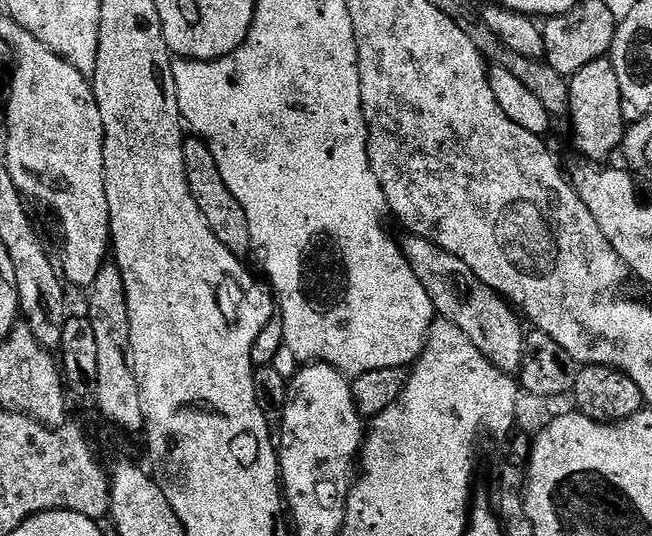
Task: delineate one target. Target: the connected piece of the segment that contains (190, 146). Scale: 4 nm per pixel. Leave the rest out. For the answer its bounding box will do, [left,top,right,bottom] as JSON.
[182,135,252,257]

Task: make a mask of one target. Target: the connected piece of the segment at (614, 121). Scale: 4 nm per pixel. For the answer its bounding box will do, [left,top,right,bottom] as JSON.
[568,59,626,162]

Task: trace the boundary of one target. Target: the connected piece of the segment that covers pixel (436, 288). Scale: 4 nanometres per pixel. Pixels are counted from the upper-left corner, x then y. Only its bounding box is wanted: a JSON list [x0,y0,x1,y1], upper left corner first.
[398,234,526,374]

